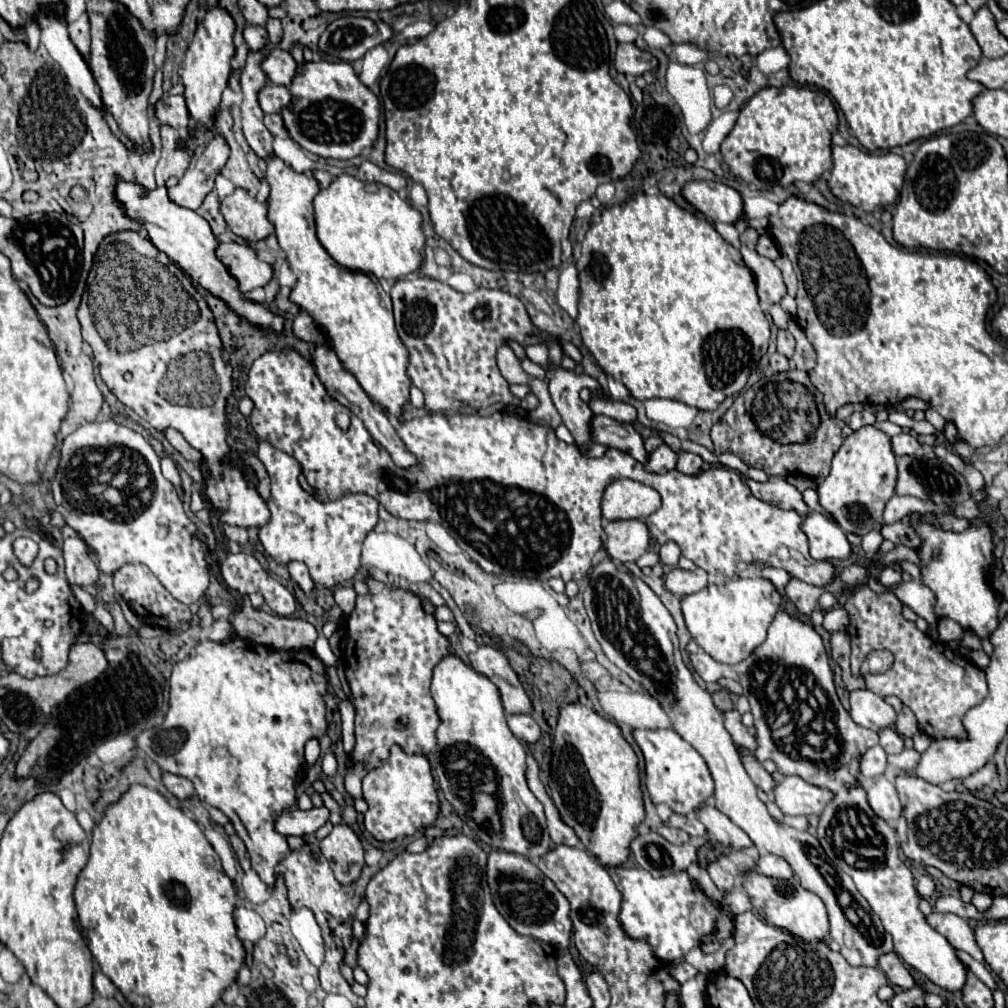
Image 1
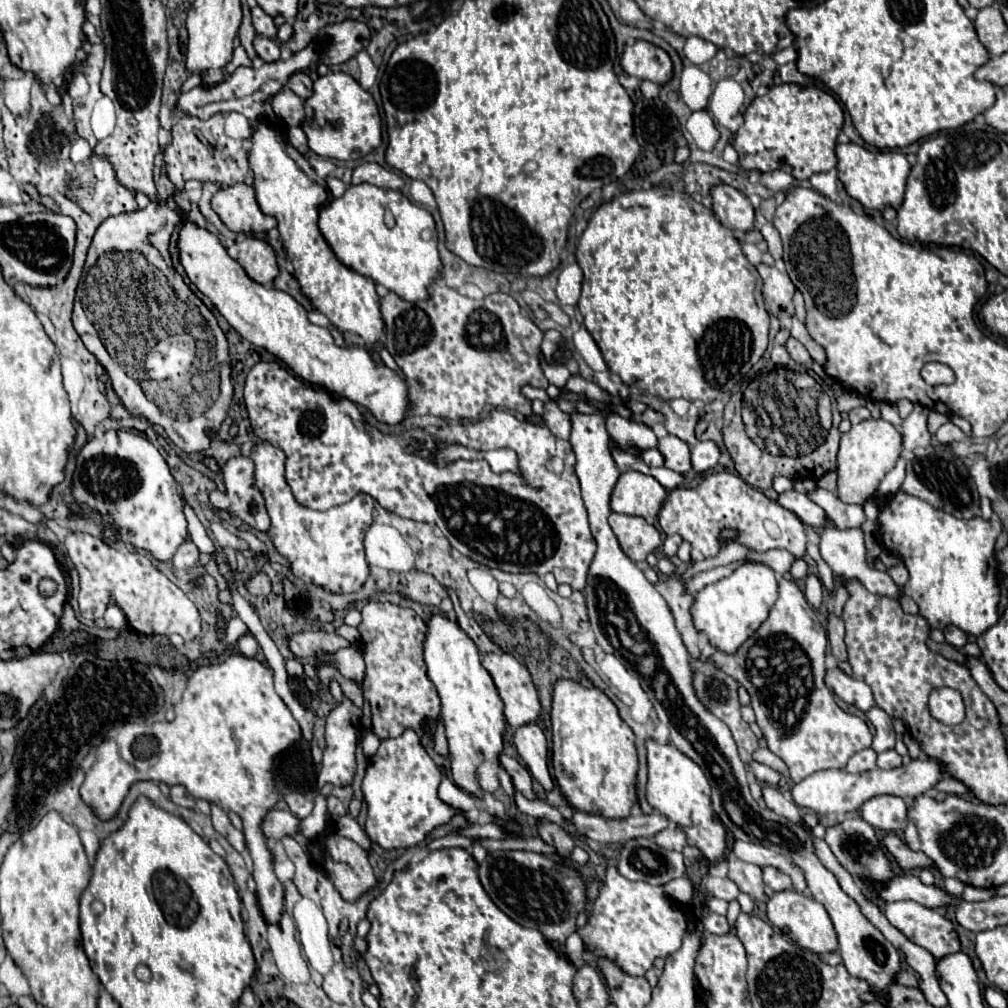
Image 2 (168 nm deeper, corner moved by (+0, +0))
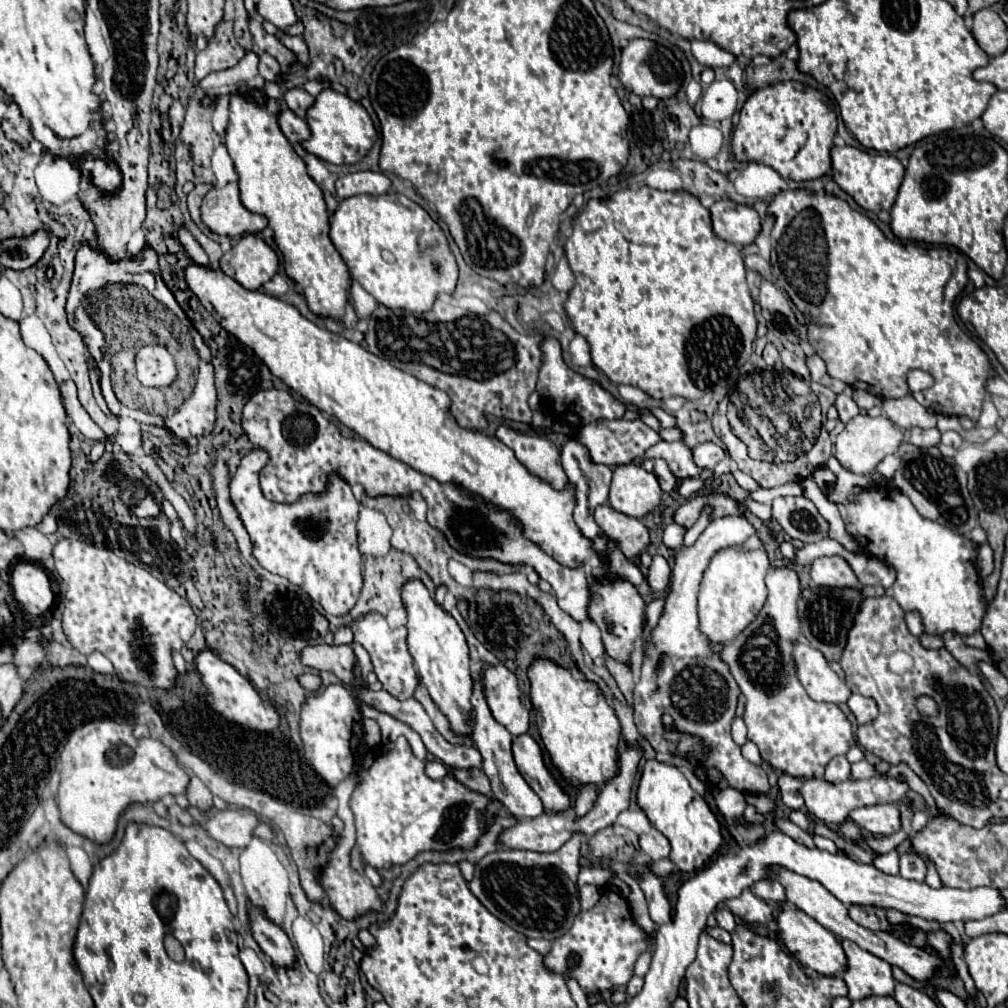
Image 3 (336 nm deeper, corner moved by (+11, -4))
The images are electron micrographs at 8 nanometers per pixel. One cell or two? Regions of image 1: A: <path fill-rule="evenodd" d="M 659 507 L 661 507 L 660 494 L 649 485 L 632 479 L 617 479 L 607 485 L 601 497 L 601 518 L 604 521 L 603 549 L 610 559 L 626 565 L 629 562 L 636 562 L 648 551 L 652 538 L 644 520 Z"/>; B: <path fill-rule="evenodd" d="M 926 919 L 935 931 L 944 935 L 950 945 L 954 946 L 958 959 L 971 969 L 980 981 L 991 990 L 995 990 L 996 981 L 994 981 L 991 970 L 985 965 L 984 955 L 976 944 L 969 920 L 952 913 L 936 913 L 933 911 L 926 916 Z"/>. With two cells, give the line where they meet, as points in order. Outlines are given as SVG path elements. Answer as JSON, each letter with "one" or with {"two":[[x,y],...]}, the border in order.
{"A":{"two":[[643,521],[631,518],[604,522]]},"B":{"two":[[955,948],[957,947],[968,952],[976,960],[984,964]]}}

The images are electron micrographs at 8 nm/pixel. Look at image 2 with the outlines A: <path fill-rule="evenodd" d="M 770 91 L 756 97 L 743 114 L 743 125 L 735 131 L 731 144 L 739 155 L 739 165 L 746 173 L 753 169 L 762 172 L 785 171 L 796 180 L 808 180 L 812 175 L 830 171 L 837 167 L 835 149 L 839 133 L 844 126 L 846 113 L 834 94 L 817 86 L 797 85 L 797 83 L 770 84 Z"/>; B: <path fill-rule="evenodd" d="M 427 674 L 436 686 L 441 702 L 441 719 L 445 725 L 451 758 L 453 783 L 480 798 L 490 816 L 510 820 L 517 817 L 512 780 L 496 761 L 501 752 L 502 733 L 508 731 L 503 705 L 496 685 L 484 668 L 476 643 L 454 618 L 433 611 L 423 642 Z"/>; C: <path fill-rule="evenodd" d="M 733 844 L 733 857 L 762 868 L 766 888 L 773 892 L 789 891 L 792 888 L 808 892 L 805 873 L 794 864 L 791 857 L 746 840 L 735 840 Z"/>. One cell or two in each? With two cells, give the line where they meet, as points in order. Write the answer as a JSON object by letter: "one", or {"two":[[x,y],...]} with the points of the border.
{"A":"one","B":"one","C":{"two":[[762,868],[768,865],[780,870],[788,877],[793,887]]}}

